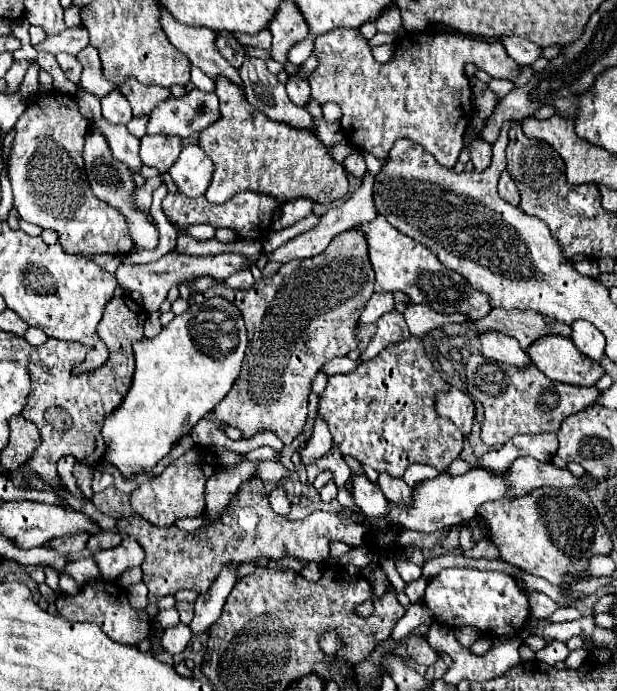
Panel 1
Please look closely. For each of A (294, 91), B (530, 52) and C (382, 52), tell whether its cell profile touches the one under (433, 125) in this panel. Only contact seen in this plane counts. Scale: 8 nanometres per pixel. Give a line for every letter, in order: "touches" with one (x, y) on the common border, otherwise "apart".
A: touches (309, 88)
B: touches (508, 53)
C: touches (382, 62)

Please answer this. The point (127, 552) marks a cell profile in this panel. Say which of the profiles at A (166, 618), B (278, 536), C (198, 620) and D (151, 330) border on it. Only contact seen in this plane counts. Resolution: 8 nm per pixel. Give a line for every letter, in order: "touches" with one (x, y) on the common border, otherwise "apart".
A: apart
B: touches (139, 544)
C: apart
D: apart

